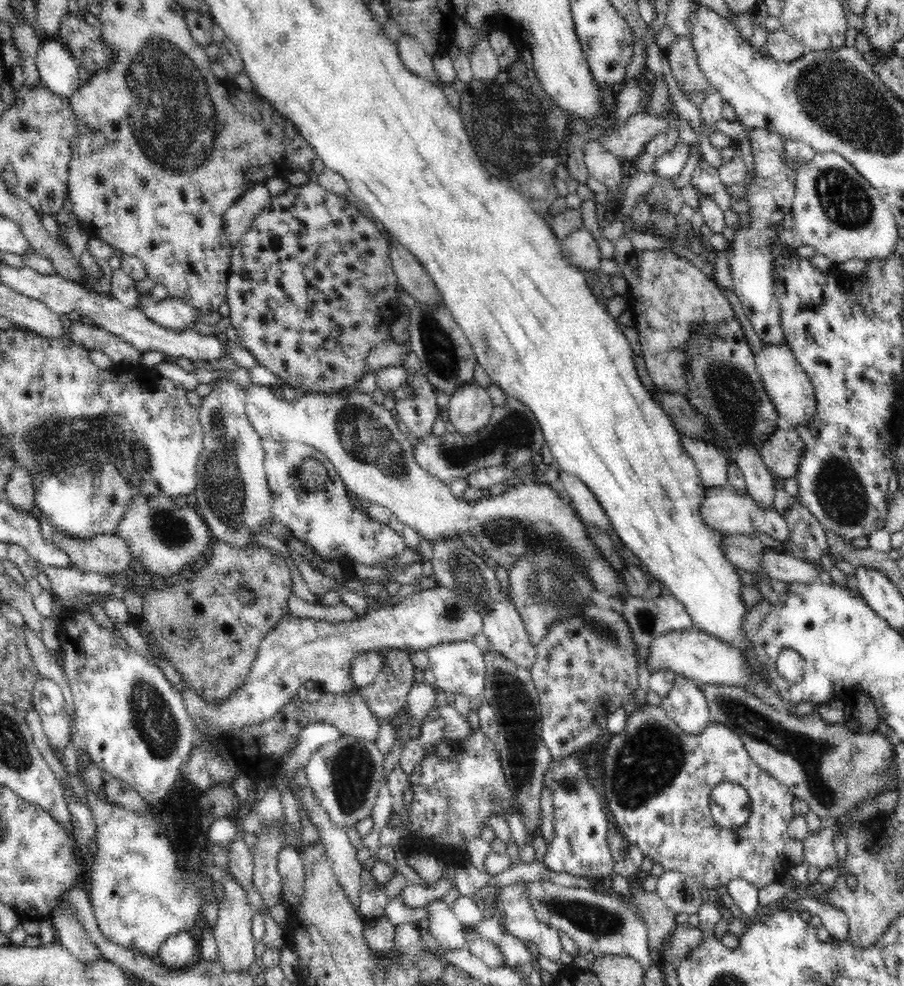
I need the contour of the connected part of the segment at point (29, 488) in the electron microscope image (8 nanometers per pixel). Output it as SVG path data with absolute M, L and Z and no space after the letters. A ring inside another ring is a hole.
M14 468L11 474L10 482L6 484L4 498L7 502L24 510L26 513L39 514L35 509L34 486L31 476L23 468Z

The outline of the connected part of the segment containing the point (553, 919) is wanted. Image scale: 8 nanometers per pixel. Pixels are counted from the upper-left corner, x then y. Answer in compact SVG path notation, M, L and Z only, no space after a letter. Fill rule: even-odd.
M524 881L516 883L523 889L523 894L526 894L536 912L536 918L552 927L556 926L558 931L566 932L579 948L586 949L595 956L629 957L638 961L645 970L654 963L646 923L636 917L634 907L626 900L581 887L556 886L549 881L530 882L530 886L521 886Z

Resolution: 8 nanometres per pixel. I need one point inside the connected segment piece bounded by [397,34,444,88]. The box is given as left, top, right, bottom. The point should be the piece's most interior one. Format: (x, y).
(411, 53)

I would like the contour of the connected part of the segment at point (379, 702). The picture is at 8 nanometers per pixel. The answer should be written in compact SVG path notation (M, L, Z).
M380 649L381 656L386 658L383 662L385 666L375 681L364 688L358 689L360 696L366 701L370 711L378 717L378 720L390 719L392 714L404 708L407 703L407 694L410 692L414 681L414 665L412 664L410 655L412 651L402 649Z

